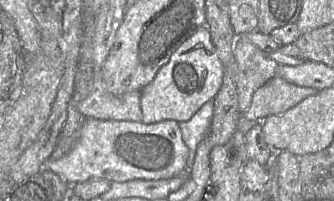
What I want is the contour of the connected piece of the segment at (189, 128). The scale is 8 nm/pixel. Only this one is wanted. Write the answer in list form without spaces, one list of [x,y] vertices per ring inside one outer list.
[[[210,100],[206,102],[188,121],[179,122],[179,126],[181,129],[182,139],[186,146],[189,149],[189,156],[188,156],[188,177],[189,177],[189,167],[193,163],[195,158],[196,150],[198,144],[209,135],[212,118],[214,114],[214,101]]]

